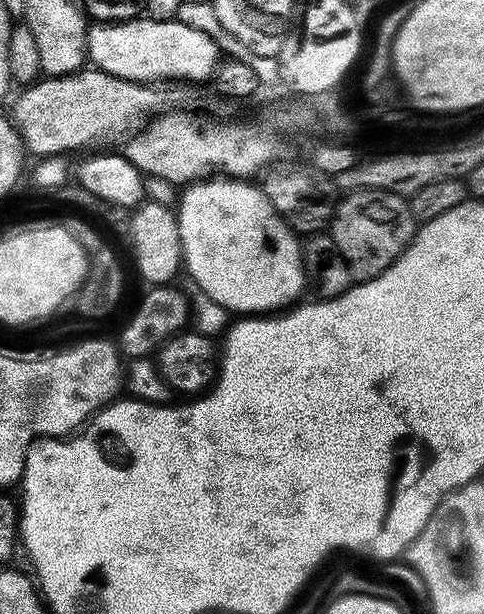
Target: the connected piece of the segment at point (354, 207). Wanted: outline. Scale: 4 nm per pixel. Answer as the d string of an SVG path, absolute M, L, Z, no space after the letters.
M365 189L345 194L337 202L336 211L332 214L330 220L330 234L334 245L338 245L338 253L342 253L353 280L356 281L373 279L382 274L408 248L417 230L418 223L412 217L411 206L401 196L391 195L389 191L370 191Z

